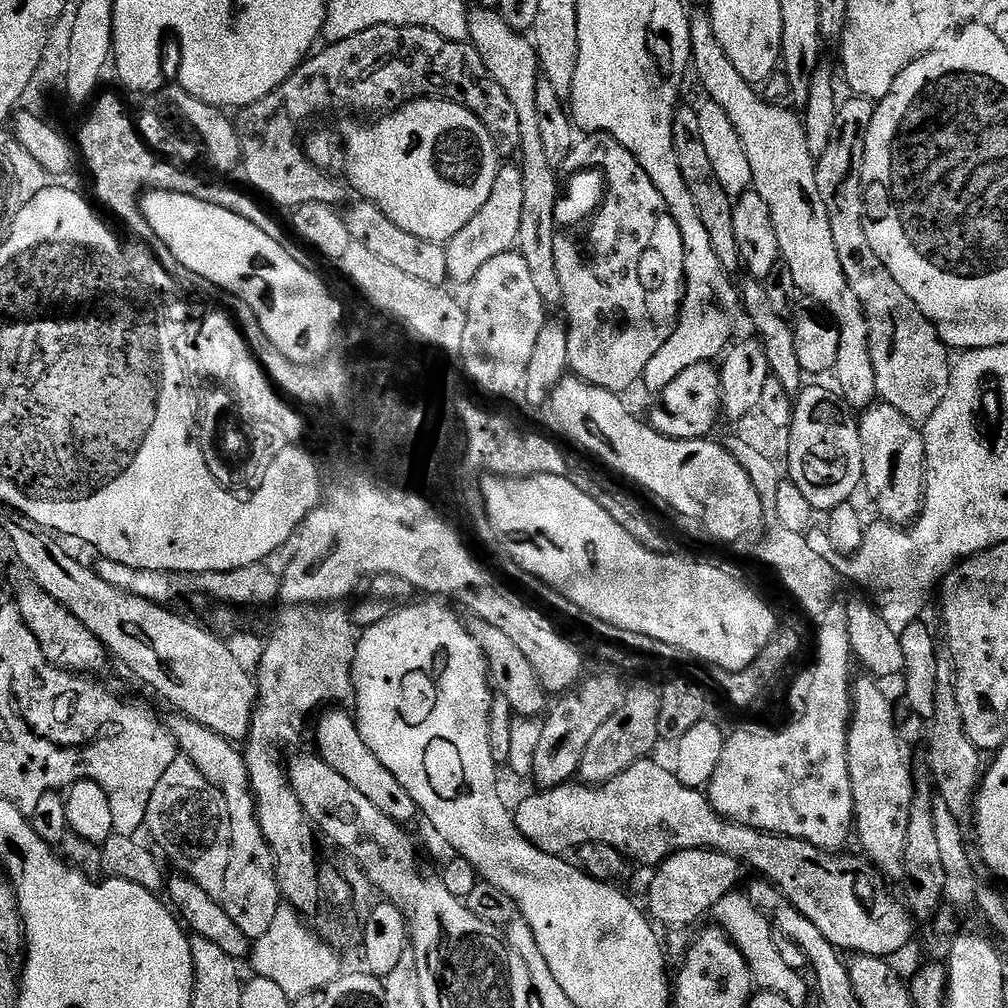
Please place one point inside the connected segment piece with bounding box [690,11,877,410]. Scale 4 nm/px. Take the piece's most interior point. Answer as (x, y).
(784, 172)

